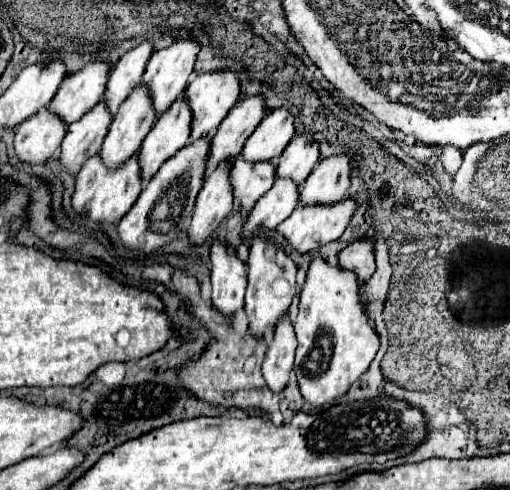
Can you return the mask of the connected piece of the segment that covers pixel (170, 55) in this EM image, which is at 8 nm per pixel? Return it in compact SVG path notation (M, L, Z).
M184 39L184 41L172 43L170 47L166 47L162 51L152 53L152 57L150 57L148 65L146 65L146 71L142 75L142 85L148 87L148 95L152 99L152 107L154 107L156 119L162 117L170 109L170 105L182 95L182 91L184 91L184 87L188 83L188 77L192 73L192 67L194 67L198 51L200 51L200 47L198 47L196 41Z

